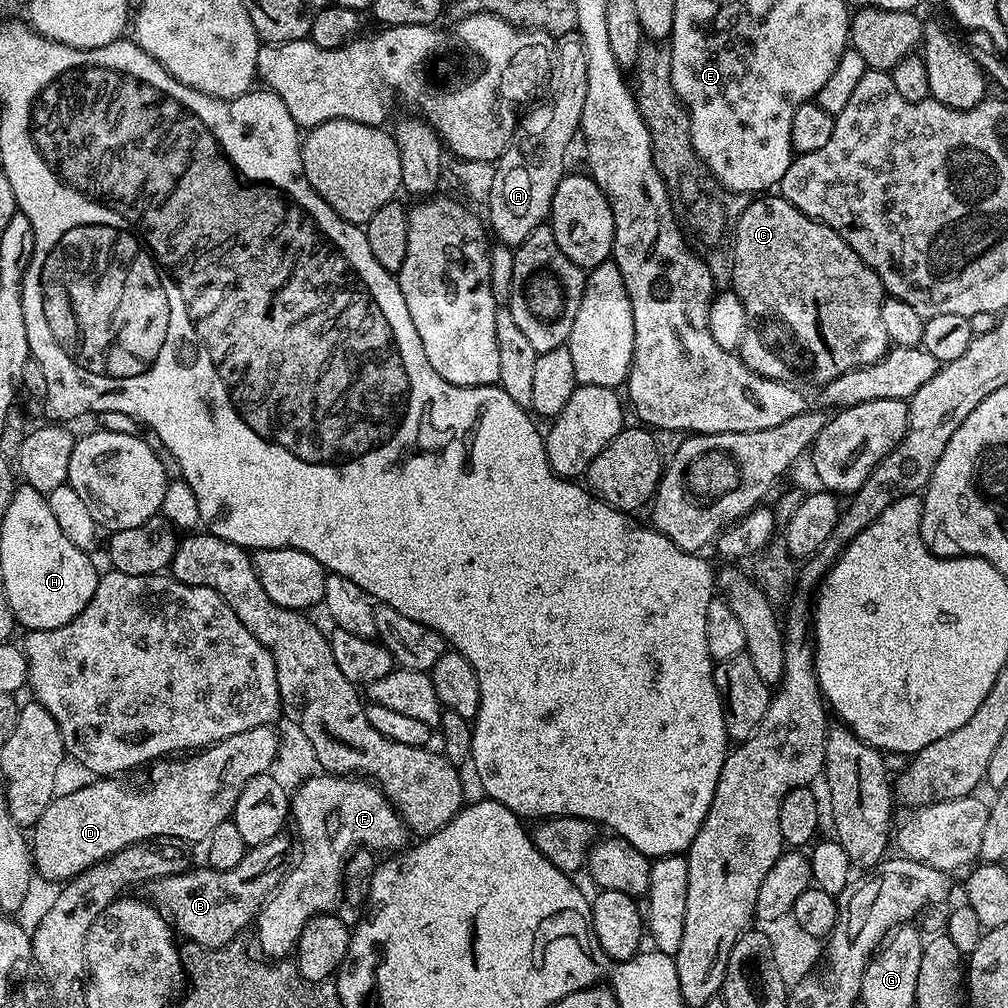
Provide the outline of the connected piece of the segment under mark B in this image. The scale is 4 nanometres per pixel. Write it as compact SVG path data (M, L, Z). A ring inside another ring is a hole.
M281 834L270 842L262 842L262 846L249 848L247 854L242 858L242 862L238 862L238 866L234 866L234 870L214 870L201 866L201 868L193 867L187 872L179 872L177 876L163 876L157 880L149 880L143 885L142 891L145 892L143 895L146 897L147 903L151 904L153 908L157 908L181 937L184 935L186 939L201 944L198 945L201 949L223 948L231 945L234 941L232 939L247 924L249 927L255 921L256 914L263 907L265 900L272 895L281 880L284 879L286 871L284 859L288 856L286 837L287 835Z

